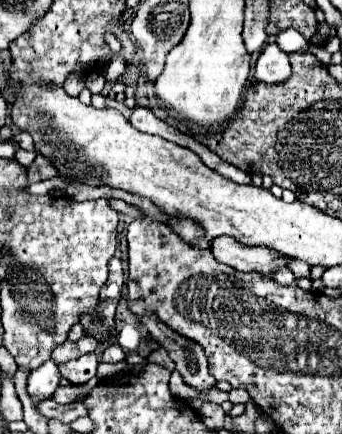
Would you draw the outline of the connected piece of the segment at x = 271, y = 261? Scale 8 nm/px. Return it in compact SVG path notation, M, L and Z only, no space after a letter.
M230 235L216 237L210 243L210 249L216 255L216 259L220 259L222 263L228 263L238 271L260 271L264 275L270 275L272 269L286 265L286 261L280 259L272 249L246 247L246 245L240 245Z

